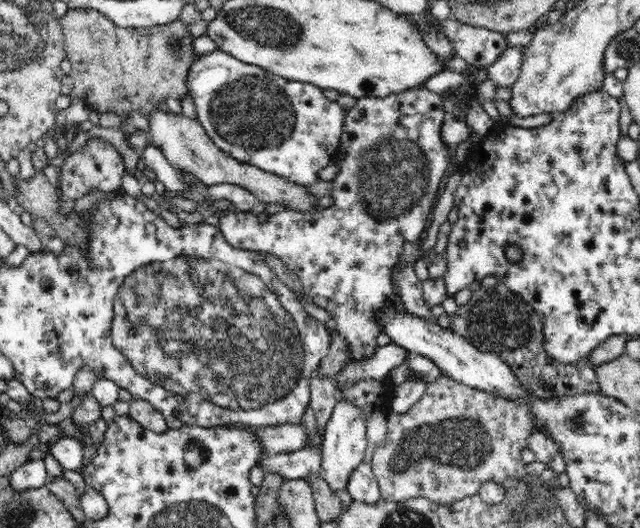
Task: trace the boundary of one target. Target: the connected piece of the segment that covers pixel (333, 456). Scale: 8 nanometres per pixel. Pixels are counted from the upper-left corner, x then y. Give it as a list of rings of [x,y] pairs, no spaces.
[[[340,399],[334,407],[332,419],[328,421],[318,440],[321,449],[321,465],[319,475],[328,482],[332,491],[347,490],[351,473],[362,463],[367,449],[367,437],[365,433],[364,416],[357,407],[350,406]]]

